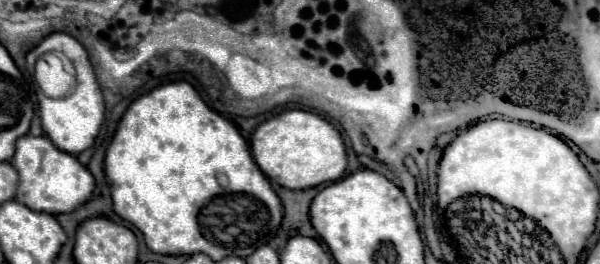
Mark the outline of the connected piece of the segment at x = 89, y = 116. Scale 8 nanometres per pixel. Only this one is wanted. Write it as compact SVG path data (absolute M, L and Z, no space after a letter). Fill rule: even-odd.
M52 33L52 35L48 35L38 47L34 47L28 53L28 57L26 57L28 69L34 69L34 63L38 61L38 57L48 53L48 51L60 51L60 53L68 55L68 59L76 67L78 85L76 85L74 93L64 97L64 99L50 99L46 95L38 95L42 129L54 141L54 145L58 149L62 149L66 153L72 153L72 155L78 155L78 153L86 151L88 147L92 147L94 139L98 137L98 131L100 131L102 121L104 121L104 97L102 97L102 91L100 91L100 87L96 83L96 77L94 77L88 53L86 53L86 49L74 37L70 37L66 33Z

